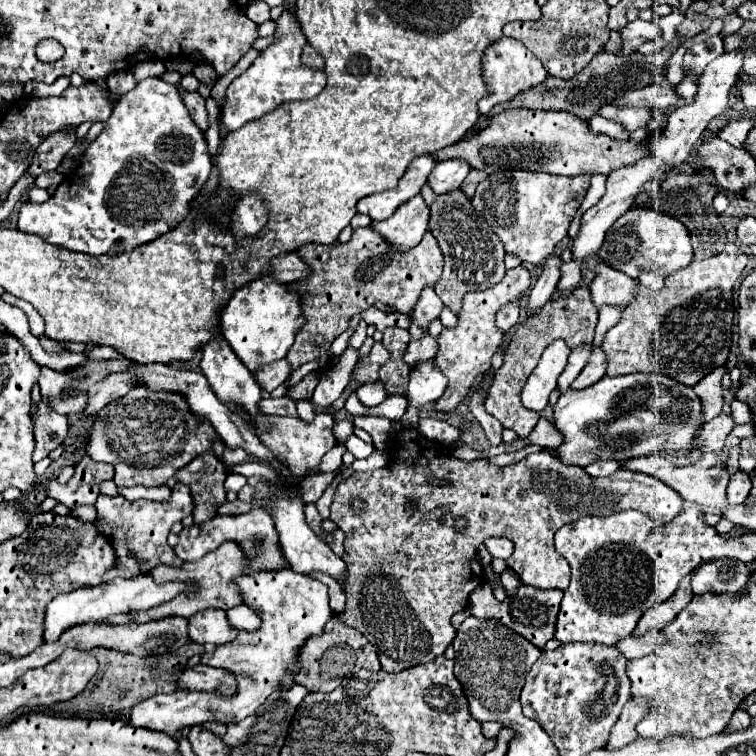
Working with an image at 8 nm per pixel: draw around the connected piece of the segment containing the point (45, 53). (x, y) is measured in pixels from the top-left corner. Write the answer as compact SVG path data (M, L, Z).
M45 39L37 45L35 52L41 62L46 62L58 60L65 49L55 39Z

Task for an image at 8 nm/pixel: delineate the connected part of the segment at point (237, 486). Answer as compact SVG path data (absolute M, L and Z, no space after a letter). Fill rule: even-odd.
M228 474L225 482L224 482L224 486L226 491L235 491L235 492L239 492L239 490L241 490L241 488L247 483L247 478L240 475L240 474Z

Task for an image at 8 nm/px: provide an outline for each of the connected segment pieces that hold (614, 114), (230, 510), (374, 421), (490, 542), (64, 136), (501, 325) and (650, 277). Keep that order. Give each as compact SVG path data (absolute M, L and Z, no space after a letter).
M603 106L599 110L601 116L621 122L629 132L637 130L643 122L649 122L649 112L645 108L629 108L629 106Z
M235 500L235 502L223 502L219 508L217 508L217 514L241 514L241 512L247 512L255 508L255 504L245 504L241 500Z
M363 414L363 416L355 416L353 418L353 424L357 428L363 428L371 434L373 438L373 444L379 452L383 452L389 444L389 438L391 438L391 420L385 418L385 416L373 416L373 414Z
M487 538L485 546L493 558L507 560L513 554L513 542L509 538Z
M67 130L67 132L57 132L51 134L49 138L45 138L41 142L41 146L35 152L35 158L27 170L27 174L31 176L39 176L51 170L57 170L59 164L63 162L63 156L69 148L73 148L75 144L75 130Z
M507 304L503 310L497 314L497 328L505 334L511 332L519 324L519 304Z
M643 272L643 274L639 276L639 282L641 282L645 288L657 292L659 288L663 288L665 278L663 278L663 276L657 276L657 274L653 274L653 272Z

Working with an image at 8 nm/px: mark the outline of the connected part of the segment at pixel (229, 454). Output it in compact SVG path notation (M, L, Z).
M225 448L223 456L225 456L225 466L241 464L241 462L253 462L253 456L245 454L245 450L241 450L241 448L237 448L237 450L229 450L229 448Z

